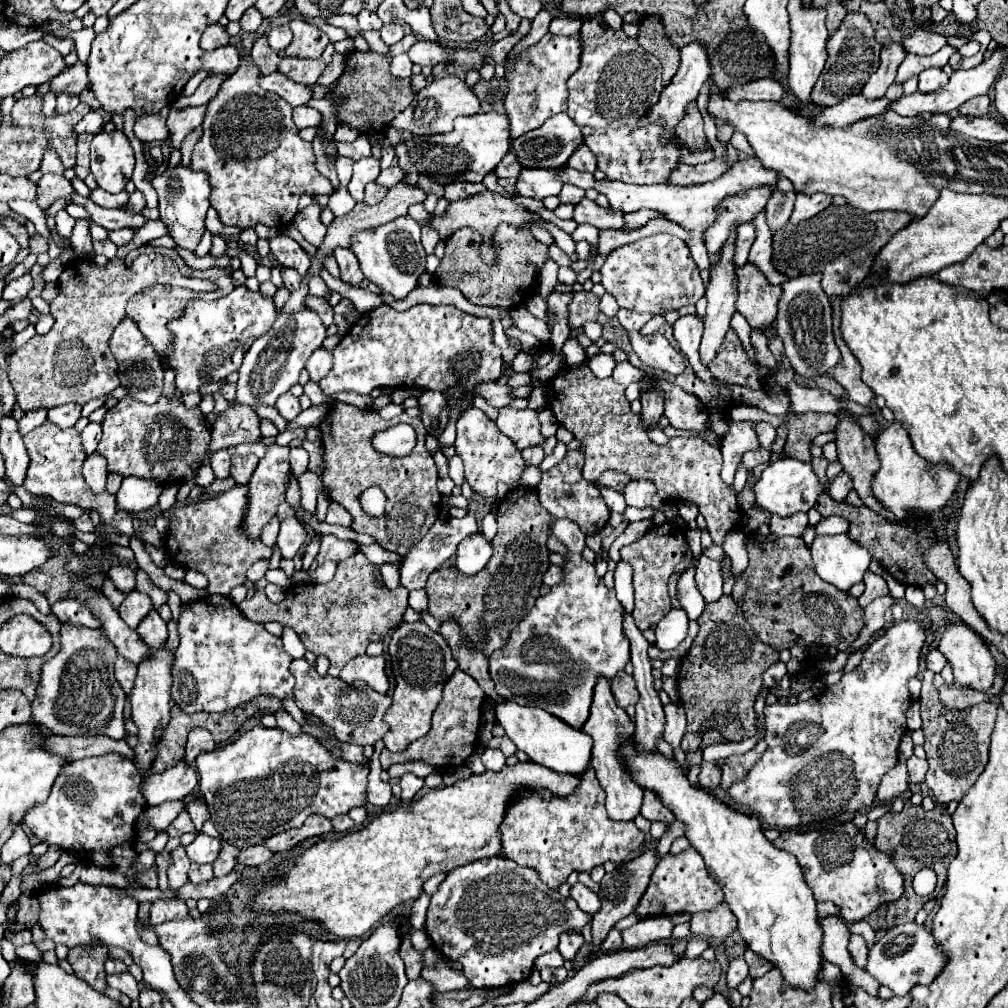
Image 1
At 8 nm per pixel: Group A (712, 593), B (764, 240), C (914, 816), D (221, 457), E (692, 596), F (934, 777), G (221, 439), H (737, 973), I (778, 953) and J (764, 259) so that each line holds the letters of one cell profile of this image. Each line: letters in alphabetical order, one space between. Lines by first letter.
A
B J
C
D
E
F
G
H
I

